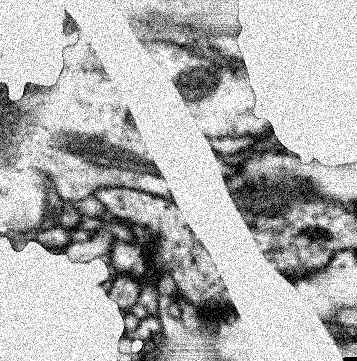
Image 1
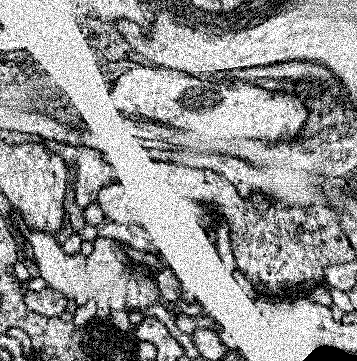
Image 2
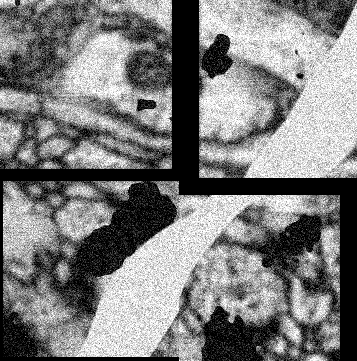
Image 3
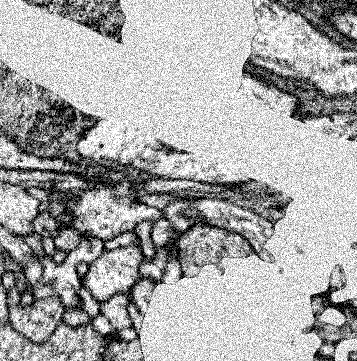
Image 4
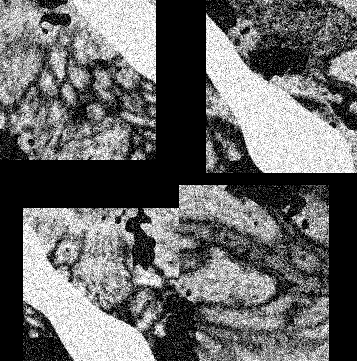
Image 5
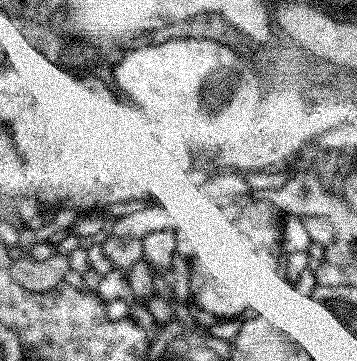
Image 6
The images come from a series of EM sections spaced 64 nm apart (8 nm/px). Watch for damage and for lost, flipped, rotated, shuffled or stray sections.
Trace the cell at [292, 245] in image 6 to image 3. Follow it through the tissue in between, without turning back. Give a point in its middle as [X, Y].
[296, 336]

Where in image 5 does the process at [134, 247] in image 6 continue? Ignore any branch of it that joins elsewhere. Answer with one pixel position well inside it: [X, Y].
[103, 83]

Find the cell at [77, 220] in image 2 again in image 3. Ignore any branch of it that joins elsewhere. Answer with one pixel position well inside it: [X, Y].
[27, 153]

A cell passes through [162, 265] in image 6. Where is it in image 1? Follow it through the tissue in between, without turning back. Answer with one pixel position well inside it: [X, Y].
[124, 293]

